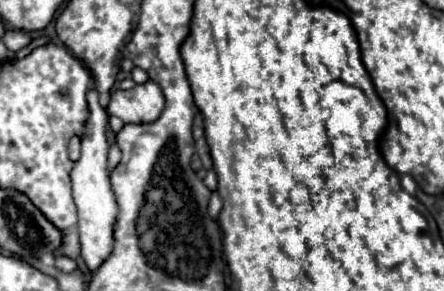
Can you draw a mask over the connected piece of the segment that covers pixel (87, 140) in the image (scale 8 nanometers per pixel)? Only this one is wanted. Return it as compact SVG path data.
M95 89L87 91L87 105L89 105L89 117L87 117L83 139L81 139L81 157L73 163L71 181L73 181L75 205L79 209L77 229L79 229L79 241L81 241L81 257L85 259L89 271L93 273L113 249L113 225L117 217L117 203L109 185L109 171L107 171L109 143L105 137L105 129L107 129L109 115L99 105Z

